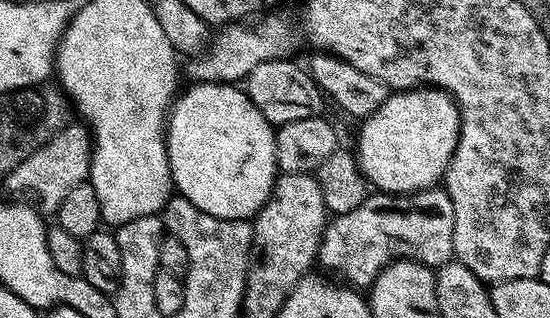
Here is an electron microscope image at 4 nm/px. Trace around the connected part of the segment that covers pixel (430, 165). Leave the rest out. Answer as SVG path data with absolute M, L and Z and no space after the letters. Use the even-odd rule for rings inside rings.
M413 87L407 91L389 94L387 101L373 115L359 124L360 127L360 171L377 192L391 195L406 195L437 186L460 139L460 111L445 91L438 87Z

